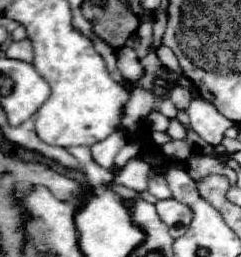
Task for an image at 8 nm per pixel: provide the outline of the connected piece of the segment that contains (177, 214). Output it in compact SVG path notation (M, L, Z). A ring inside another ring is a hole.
M163 199L155 203L159 217L167 223L167 227L171 229L171 237L181 237L185 233L185 227L189 227L191 219L193 219L193 211L179 203L177 199Z

